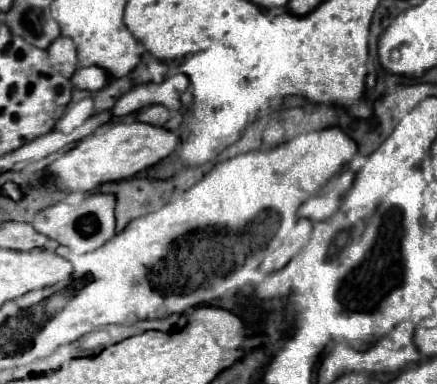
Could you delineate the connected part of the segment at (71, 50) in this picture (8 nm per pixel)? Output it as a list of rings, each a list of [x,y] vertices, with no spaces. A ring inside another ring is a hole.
[[[59,37],[55,39],[55,43],[51,43],[51,47],[47,49],[49,53],[49,61],[55,67],[55,71],[59,71],[65,77],[71,77],[77,71],[77,47],[69,37]]]

